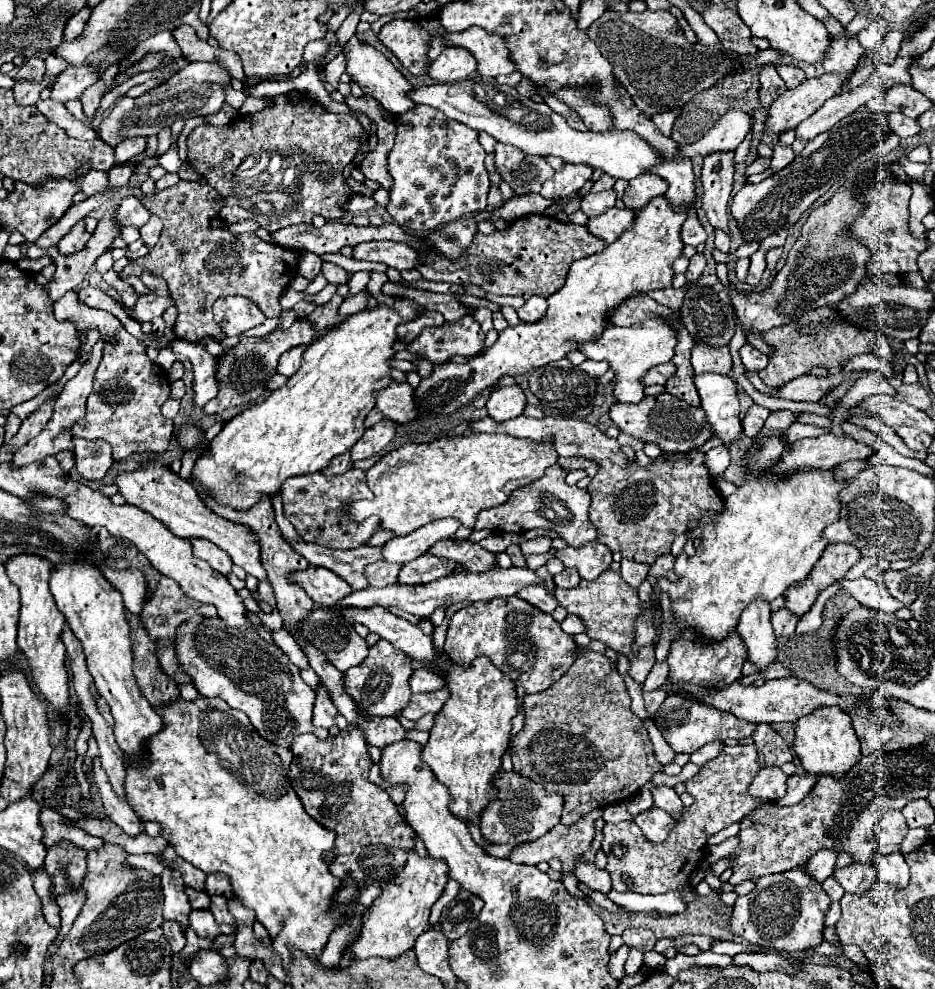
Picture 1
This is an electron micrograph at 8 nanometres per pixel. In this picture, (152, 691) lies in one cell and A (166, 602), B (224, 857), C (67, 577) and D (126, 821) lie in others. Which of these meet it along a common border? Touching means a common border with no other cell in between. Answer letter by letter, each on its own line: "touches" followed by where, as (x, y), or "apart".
A: touches (156, 651)
B: touches (167, 702)
C: touches (132, 662)
D: apart

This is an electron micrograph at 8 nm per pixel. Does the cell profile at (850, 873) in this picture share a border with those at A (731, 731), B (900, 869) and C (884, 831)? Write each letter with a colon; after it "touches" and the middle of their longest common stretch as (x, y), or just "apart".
A: apart
B: touches (875, 869)
C: apart

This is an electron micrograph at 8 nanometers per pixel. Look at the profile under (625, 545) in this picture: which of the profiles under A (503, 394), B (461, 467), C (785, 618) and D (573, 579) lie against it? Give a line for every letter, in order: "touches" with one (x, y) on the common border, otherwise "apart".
A: touches (505, 420)
B: touches (523, 437)
C: apart
D: apart

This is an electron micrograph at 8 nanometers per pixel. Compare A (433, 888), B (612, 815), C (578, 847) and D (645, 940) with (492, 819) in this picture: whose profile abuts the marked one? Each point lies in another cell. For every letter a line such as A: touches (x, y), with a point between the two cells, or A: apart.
A: apart
B: apart
C: touches (541, 836)
D: apart

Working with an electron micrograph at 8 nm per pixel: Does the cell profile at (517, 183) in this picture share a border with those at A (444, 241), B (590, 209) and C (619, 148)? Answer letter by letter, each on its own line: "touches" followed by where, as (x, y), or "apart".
A: apart
B: apart
C: touches (520, 149)

